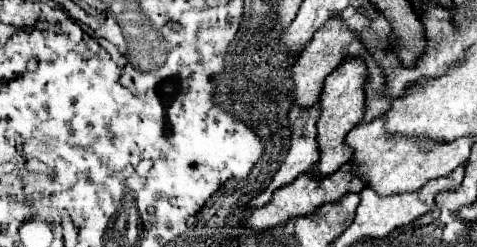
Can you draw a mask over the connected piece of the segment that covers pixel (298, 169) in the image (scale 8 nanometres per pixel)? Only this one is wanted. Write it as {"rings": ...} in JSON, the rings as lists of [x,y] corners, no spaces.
{"rings":[[[292,104],[290,112],[288,112],[288,126],[290,126],[290,144],[288,144],[288,152],[280,164],[280,168],[274,172],[274,176],[270,178],[270,182],[266,184],[266,188],[254,196],[248,204],[246,204],[246,210],[254,210],[258,206],[264,206],[270,202],[274,190],[294,182],[300,174],[304,174],[306,170],[312,170],[314,164],[318,162],[318,144],[316,144],[316,120],[318,120],[318,106],[314,108],[308,108],[308,110],[302,110],[298,108],[296,104]]]}

